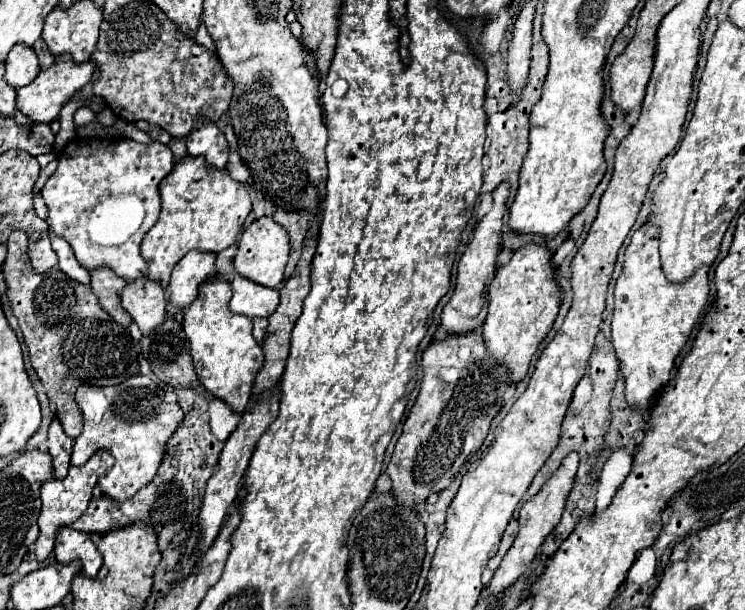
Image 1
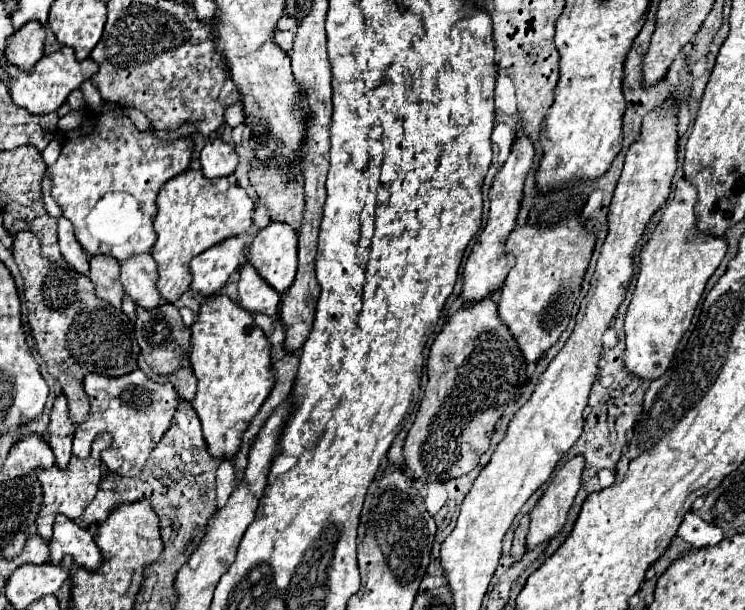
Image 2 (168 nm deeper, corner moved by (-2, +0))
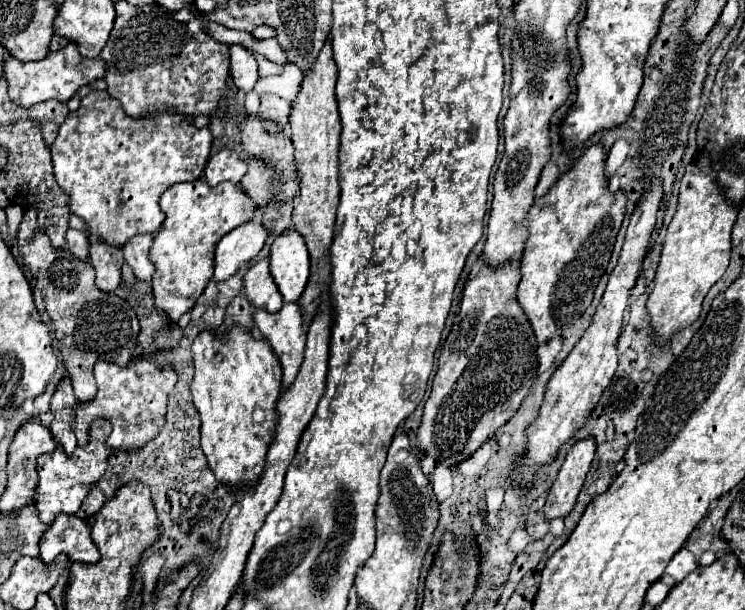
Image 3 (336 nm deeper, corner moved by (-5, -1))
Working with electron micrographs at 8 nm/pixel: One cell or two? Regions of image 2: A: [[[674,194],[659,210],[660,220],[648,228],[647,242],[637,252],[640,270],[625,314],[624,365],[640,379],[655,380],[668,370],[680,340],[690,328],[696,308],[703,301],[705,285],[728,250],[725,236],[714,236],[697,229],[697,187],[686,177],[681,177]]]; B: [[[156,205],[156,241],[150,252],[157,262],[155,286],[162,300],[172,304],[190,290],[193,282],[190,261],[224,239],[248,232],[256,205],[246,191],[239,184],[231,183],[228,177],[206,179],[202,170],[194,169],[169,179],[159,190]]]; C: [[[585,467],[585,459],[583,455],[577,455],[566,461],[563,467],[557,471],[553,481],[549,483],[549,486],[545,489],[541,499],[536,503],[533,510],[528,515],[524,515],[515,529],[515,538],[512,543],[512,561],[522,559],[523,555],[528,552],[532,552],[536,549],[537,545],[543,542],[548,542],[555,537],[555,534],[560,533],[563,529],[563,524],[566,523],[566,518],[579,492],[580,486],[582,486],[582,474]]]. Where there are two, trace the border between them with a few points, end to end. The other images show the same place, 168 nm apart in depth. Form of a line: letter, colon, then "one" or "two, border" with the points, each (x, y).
A: one
B: one
C: two, border (530, 514), (525, 538), (527, 552)

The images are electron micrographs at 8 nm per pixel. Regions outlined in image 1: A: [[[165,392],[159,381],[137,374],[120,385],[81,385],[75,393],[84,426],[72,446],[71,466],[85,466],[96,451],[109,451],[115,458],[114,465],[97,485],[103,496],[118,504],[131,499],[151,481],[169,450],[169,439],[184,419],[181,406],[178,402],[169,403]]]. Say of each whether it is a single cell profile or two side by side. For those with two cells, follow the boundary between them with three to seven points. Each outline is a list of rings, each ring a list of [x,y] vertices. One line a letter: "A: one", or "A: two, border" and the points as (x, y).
A: one

